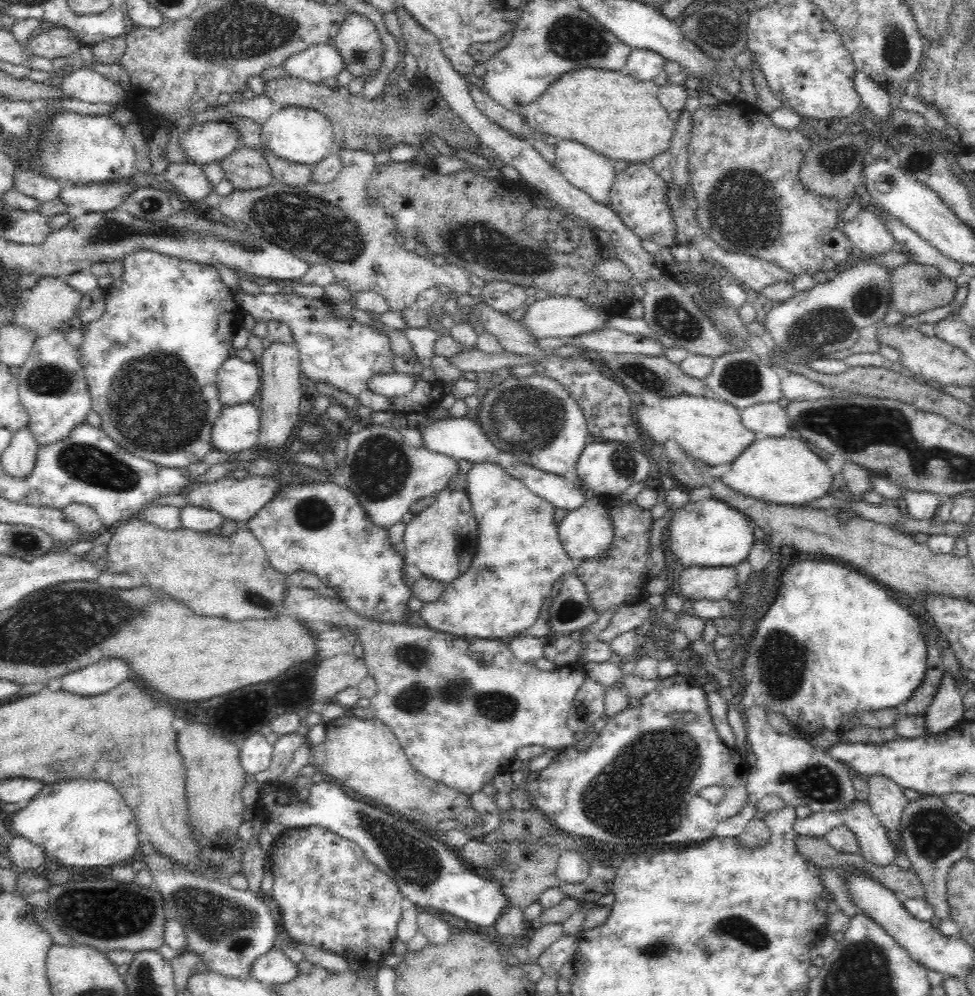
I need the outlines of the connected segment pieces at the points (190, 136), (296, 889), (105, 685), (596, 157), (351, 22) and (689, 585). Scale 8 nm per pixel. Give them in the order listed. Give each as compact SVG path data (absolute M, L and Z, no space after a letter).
M224 119L194 124L183 135L181 146L191 163L211 164L241 147L241 131Z
M318 826L294 828L292 830L286 830L279 837L274 839L271 851L268 853L268 861L271 864L272 875L274 875L272 899L279 908L282 925L290 938L293 938L296 942L302 942L307 946L315 947L316 949L333 952L347 960L356 960L361 967L368 967L370 964L383 964L392 960L392 944L397 940L398 922L402 916L403 896L399 893L397 884L384 872L378 870L378 868L364 856L361 846Z
M102 660L66 674L60 681L60 688L82 698L98 696L124 682L126 672L128 666L122 660Z
M558 140L555 168L575 188L590 195L594 202L606 200L617 172L613 160L573 141Z
M355 12L342 21L334 47L352 79L361 78L365 83L376 78L386 52L386 45L377 28L365 16Z
M690 567L685 568L680 575L682 596L689 600L723 600L728 592L739 586L736 567Z

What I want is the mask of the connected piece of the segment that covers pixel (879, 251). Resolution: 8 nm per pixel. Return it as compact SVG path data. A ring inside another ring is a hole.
M862 209L854 220L843 223L840 229L851 242L851 247L860 250L860 257L862 258L883 256L896 249L893 236L873 212Z

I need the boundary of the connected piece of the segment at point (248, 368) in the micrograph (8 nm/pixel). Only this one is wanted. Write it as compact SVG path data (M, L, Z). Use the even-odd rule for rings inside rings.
M237 355L229 356L218 368L218 397L224 406L255 400L260 382L254 362L246 362Z

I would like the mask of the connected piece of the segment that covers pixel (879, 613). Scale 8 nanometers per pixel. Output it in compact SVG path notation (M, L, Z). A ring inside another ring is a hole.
M800 560L796 564L790 564L780 574L778 592L768 606L766 614L760 618L757 625L752 626L750 630L752 635L744 646L744 656L742 656L742 662L740 662L740 678L743 681L737 686L740 704L745 710L757 706L763 708L766 712L781 714L786 717L793 731L797 731L801 736L811 738L823 731L840 734L847 729L851 729L853 717L857 715L882 710L882 708L901 708L902 703L922 682L926 672L926 658L928 656L926 640L918 619L912 616L912 612L908 608L904 608L900 602L895 600L892 591L854 568L844 568L844 566L838 566L838 564L832 564L832 562L816 562L816 560Z

